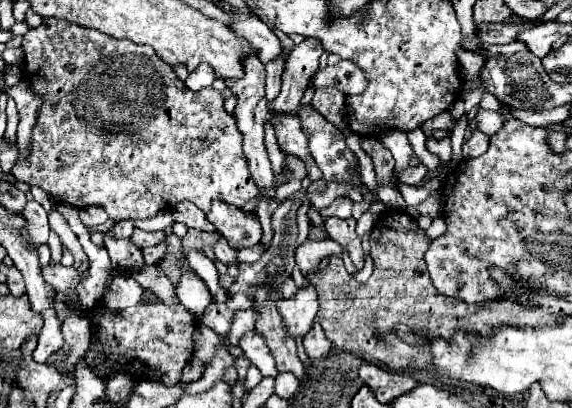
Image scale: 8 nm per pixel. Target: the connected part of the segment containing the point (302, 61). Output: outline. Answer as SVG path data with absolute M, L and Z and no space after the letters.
M305 38L299 46L293 48L293 52L287 58L287 70L283 72L281 94L269 104L271 114L277 116L297 114L307 82L317 72L321 54L323 54L321 42L315 38Z

